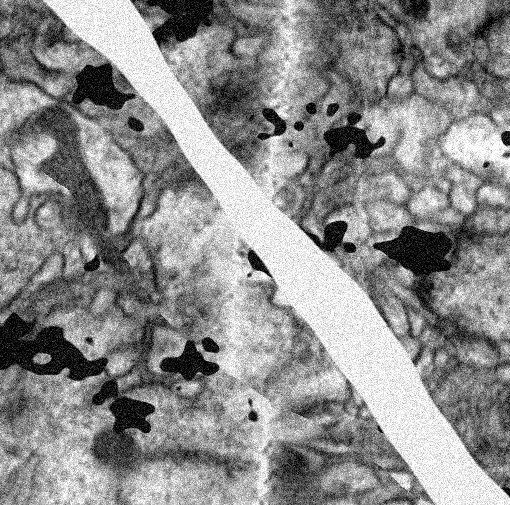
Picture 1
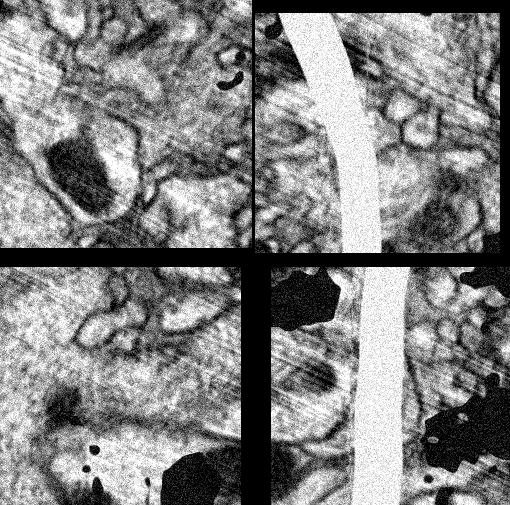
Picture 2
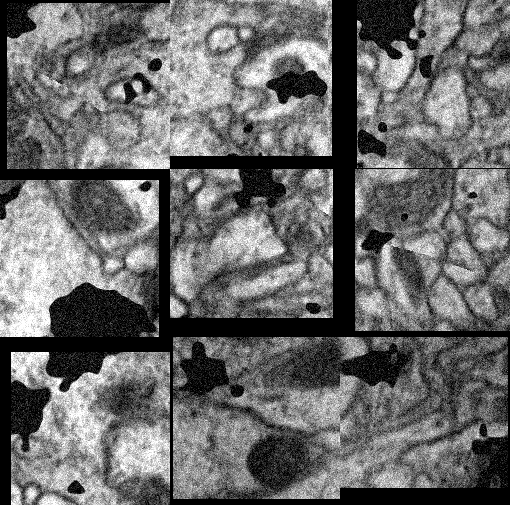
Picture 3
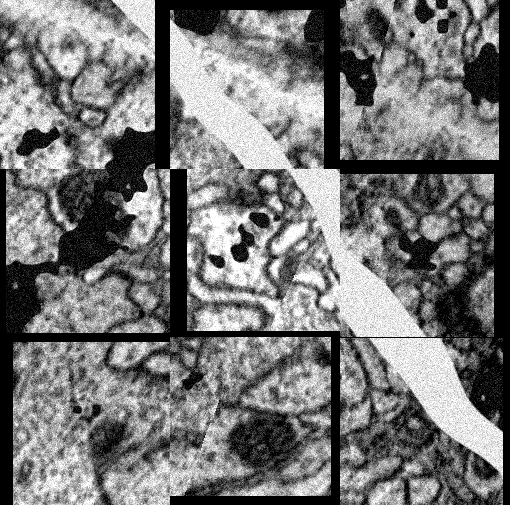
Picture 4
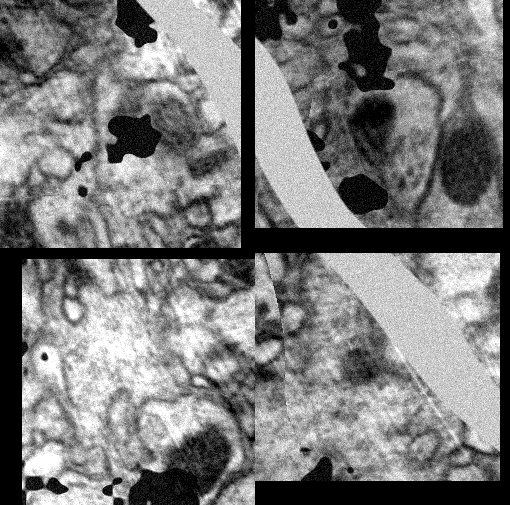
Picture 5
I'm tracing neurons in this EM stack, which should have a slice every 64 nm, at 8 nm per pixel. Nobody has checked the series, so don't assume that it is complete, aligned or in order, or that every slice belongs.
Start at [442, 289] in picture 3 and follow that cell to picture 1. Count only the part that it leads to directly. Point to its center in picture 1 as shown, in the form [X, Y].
[385, 217]

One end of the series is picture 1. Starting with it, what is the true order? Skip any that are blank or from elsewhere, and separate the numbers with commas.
1, 4, 2, 5, 3

